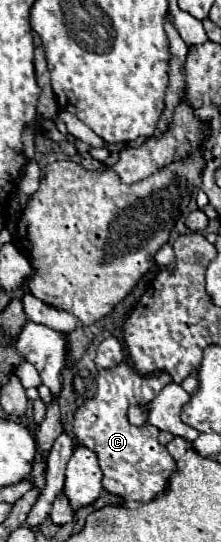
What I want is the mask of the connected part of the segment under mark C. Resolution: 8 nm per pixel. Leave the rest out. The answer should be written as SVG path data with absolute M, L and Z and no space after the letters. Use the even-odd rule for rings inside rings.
M121 362L115 368L99 370L97 376L97 392L91 400L77 410L73 420L73 432L79 444L91 448L103 472L103 488L123 500L139 500L149 502L153 496L165 490L171 472L175 470L175 462L169 456L167 448L157 442L159 430L153 426L131 426L127 422L129 404L145 404L151 402L167 384L173 382L171 374L155 372L155 374L139 374L131 364Z

